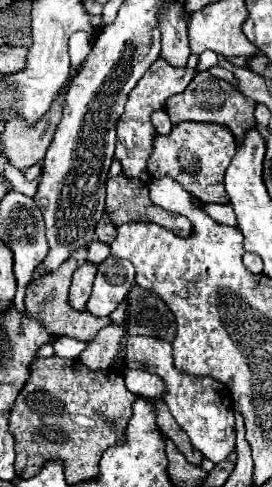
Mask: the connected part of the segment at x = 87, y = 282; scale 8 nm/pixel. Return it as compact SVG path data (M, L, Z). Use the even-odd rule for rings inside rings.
M83 263L75 273L73 273L73 283L71 283L71 307L75 309L85 309L85 303L91 295L91 285L97 273L97 265L95 263Z

